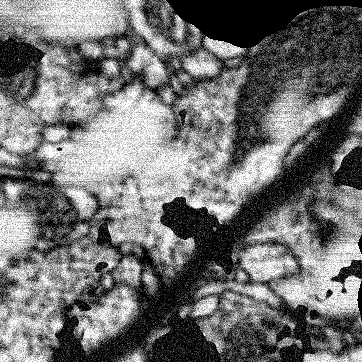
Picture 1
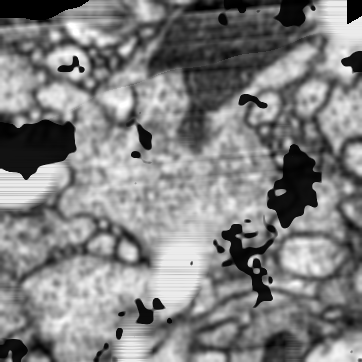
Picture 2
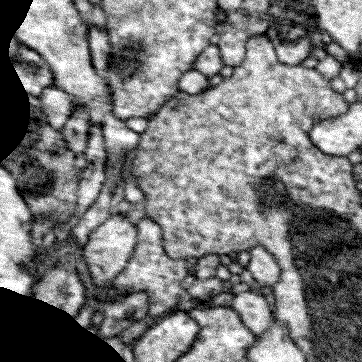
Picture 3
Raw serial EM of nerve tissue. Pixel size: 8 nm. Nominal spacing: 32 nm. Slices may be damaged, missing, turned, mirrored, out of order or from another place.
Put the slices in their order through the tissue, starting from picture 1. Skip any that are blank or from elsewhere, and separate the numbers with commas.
1, 2, 3

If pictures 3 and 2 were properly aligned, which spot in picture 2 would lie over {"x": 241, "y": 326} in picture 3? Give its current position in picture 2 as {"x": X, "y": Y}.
{"x": 327, "y": 104}

